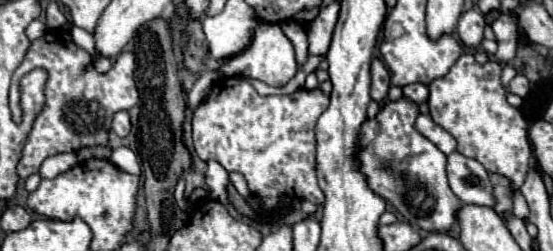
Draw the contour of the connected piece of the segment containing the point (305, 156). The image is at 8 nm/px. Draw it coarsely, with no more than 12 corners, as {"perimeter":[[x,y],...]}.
{"perimeter":[[218,79],[194,111],[200,159],[274,207],[322,205],[320,91]]}

